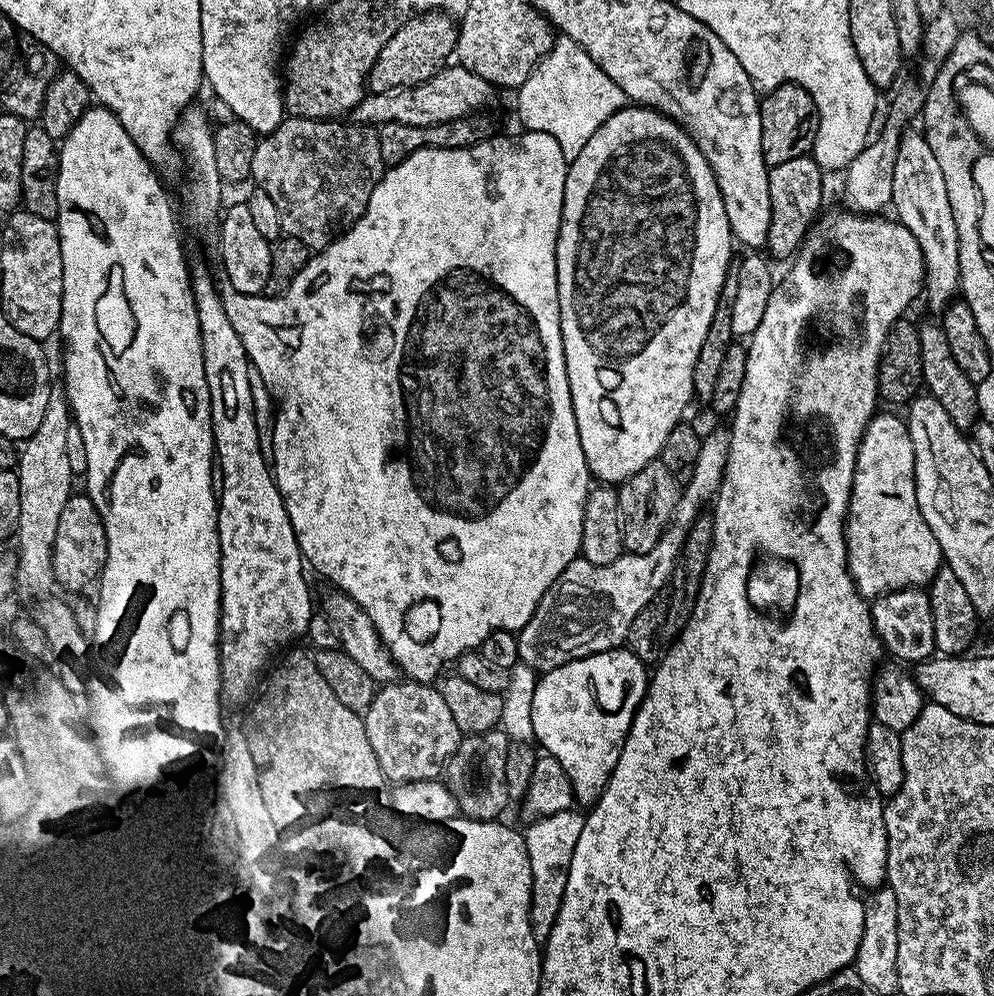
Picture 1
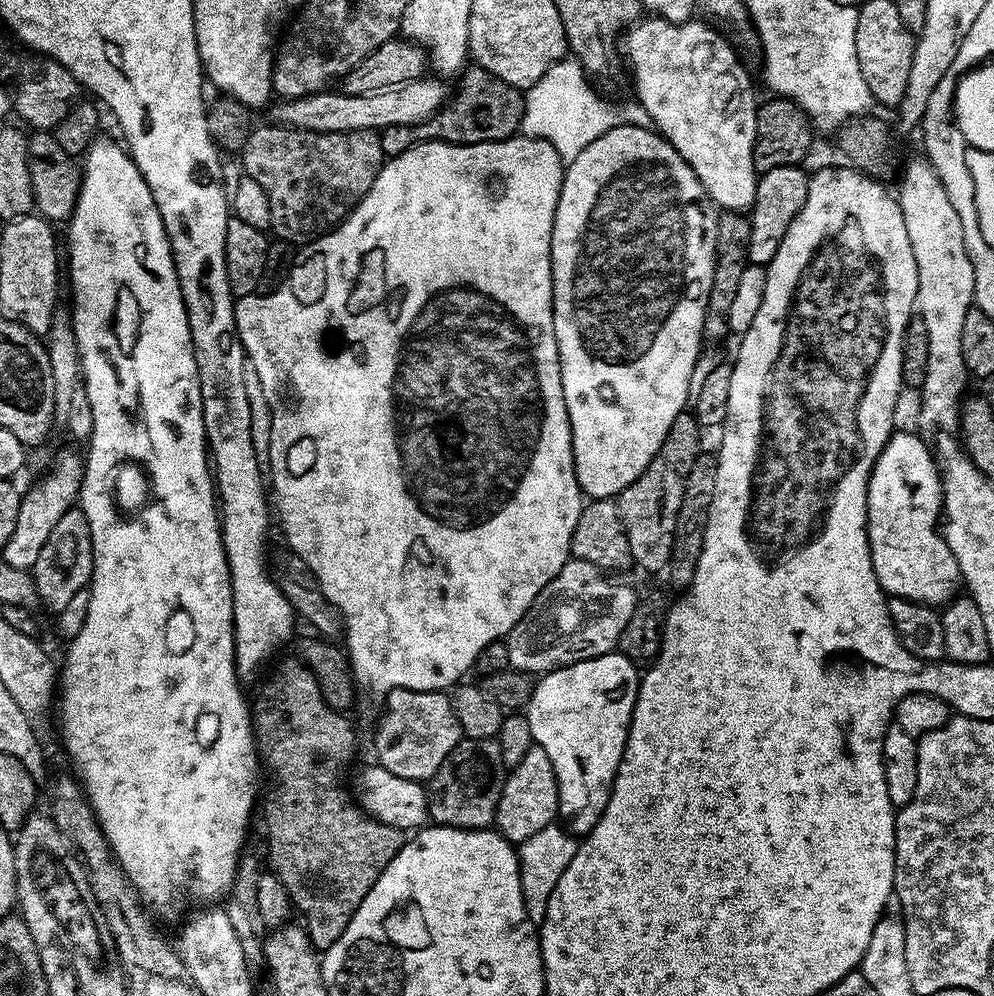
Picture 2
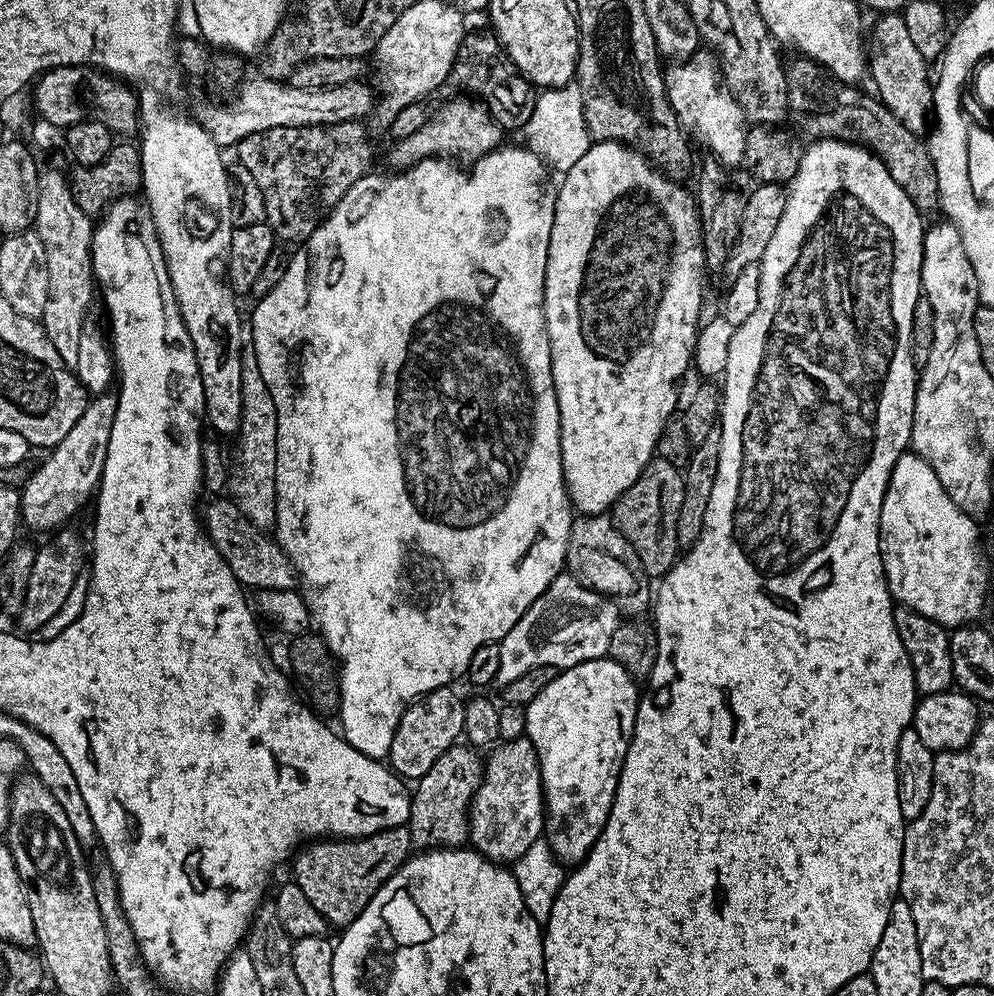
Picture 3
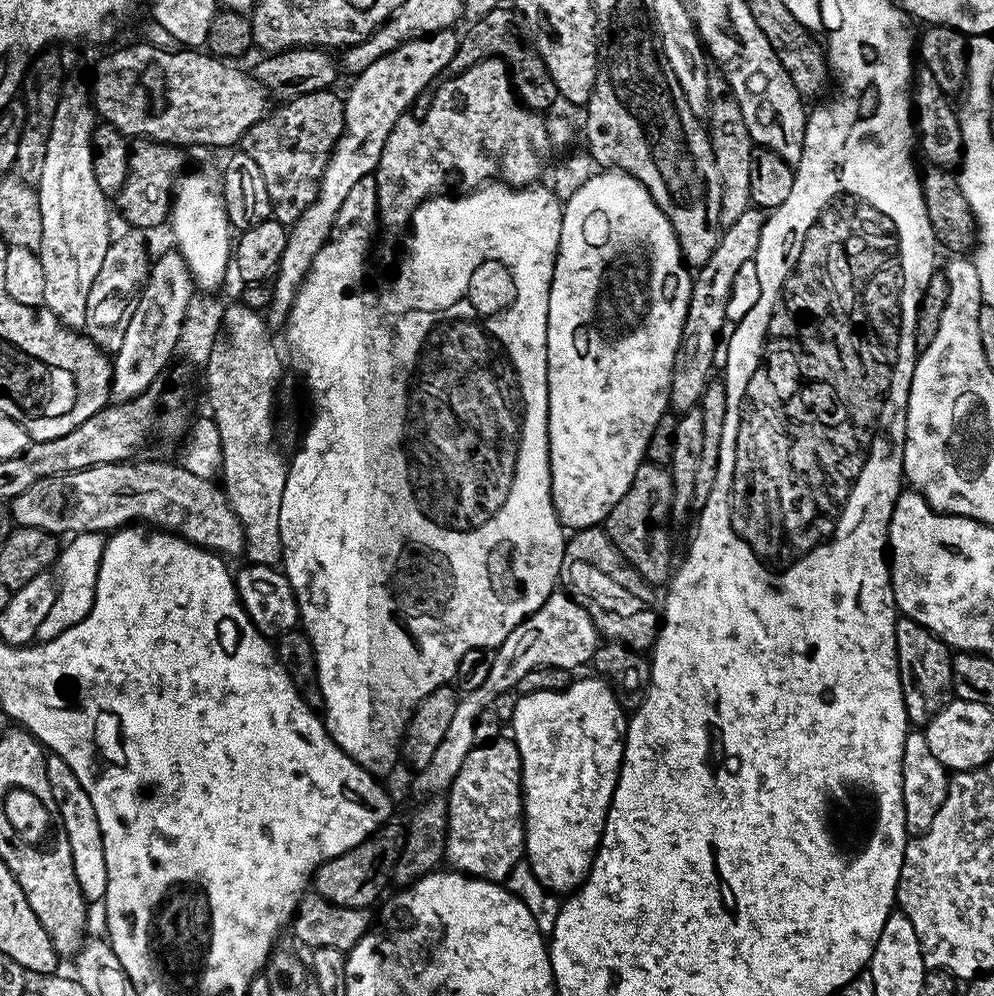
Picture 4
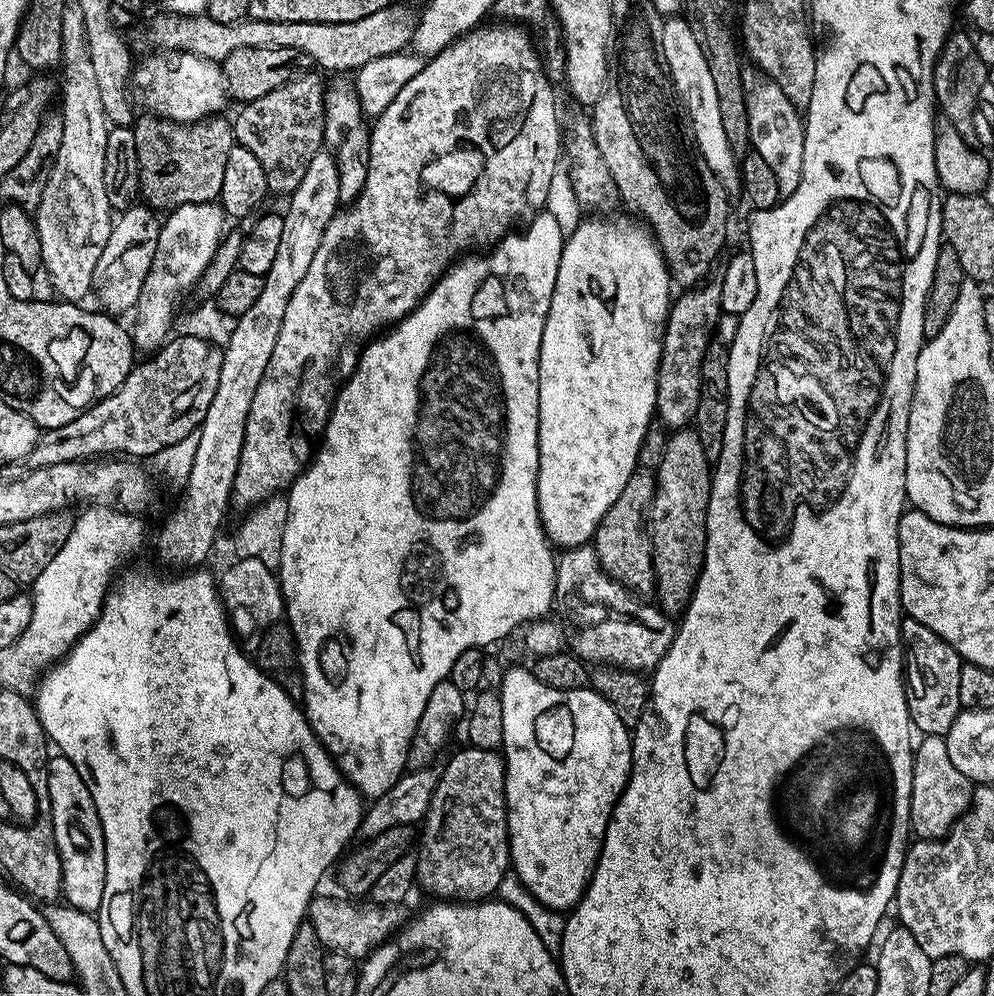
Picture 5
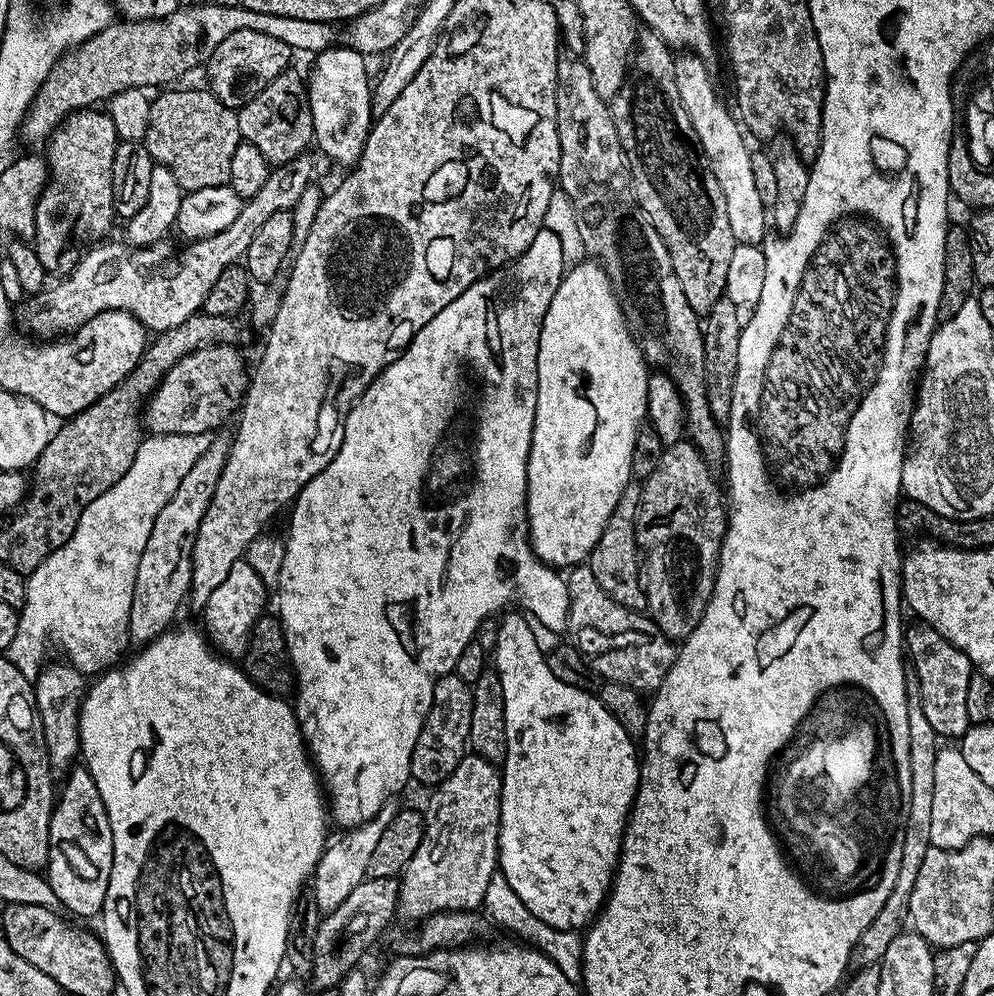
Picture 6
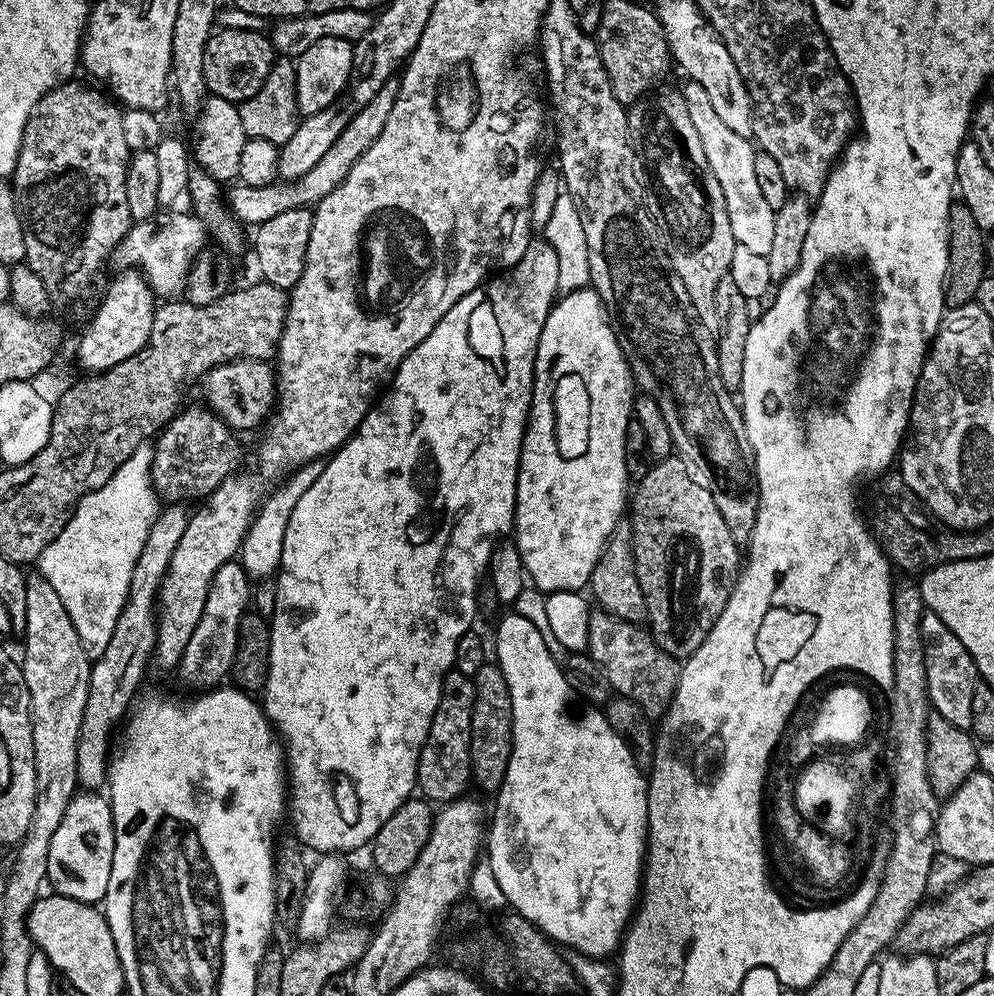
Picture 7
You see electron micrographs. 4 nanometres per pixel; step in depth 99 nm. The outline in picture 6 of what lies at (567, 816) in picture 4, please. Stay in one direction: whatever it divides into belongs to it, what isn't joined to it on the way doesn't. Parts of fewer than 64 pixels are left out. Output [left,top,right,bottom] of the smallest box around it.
[494,610,640,930]

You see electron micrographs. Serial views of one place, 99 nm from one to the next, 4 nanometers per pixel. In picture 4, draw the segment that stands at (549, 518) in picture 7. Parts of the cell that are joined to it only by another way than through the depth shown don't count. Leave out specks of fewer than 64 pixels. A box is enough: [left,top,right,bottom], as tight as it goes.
[546,170,694,530]

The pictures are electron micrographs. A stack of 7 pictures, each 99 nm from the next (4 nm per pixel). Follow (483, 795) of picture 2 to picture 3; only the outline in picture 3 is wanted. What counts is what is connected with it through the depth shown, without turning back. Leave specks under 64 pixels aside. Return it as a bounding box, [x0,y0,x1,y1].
[406,742,483,849]

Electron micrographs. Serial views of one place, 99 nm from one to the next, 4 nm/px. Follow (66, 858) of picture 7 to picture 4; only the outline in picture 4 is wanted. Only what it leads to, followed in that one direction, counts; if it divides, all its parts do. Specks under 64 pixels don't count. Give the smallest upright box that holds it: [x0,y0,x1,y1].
[46,755,106,902]

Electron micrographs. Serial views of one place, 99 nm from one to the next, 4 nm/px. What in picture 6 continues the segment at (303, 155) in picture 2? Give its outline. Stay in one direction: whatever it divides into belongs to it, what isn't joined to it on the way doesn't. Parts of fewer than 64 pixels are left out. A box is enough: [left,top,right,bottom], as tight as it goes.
[236,70,313,166]

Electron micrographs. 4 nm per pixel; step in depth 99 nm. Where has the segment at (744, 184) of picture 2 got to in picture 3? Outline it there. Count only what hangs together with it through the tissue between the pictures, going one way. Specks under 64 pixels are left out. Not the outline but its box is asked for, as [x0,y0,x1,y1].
[664,50,748,166]

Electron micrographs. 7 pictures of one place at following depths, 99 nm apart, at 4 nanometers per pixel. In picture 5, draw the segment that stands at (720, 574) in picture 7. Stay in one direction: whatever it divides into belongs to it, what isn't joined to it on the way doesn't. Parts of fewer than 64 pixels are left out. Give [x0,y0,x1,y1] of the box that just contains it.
[650,427,714,618]

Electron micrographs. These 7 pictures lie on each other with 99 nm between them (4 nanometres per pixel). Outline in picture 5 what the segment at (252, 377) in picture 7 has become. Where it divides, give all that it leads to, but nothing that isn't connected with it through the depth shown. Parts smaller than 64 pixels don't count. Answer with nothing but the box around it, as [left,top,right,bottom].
[26,334,223,469]

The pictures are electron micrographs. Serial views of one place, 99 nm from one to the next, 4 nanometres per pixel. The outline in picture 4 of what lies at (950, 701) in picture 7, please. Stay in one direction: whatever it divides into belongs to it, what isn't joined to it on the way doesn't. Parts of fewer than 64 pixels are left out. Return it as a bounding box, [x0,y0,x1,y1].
[896,616,953,726]

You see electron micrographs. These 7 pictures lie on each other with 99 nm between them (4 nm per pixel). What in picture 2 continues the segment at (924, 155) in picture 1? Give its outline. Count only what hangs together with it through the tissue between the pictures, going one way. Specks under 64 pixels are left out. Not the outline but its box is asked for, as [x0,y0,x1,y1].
[898,159,974,430]

